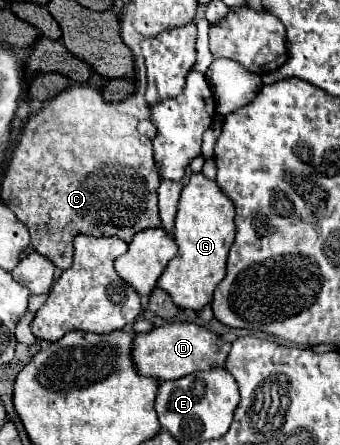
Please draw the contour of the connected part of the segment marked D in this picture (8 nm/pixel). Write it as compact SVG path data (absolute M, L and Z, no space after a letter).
M173 321L149 333L139 333L133 341L133 361L137 363L137 371L161 381L181 379L193 371L207 371L211 367L225 367L227 355L229 343L223 343L215 333L201 325L183 321Z

